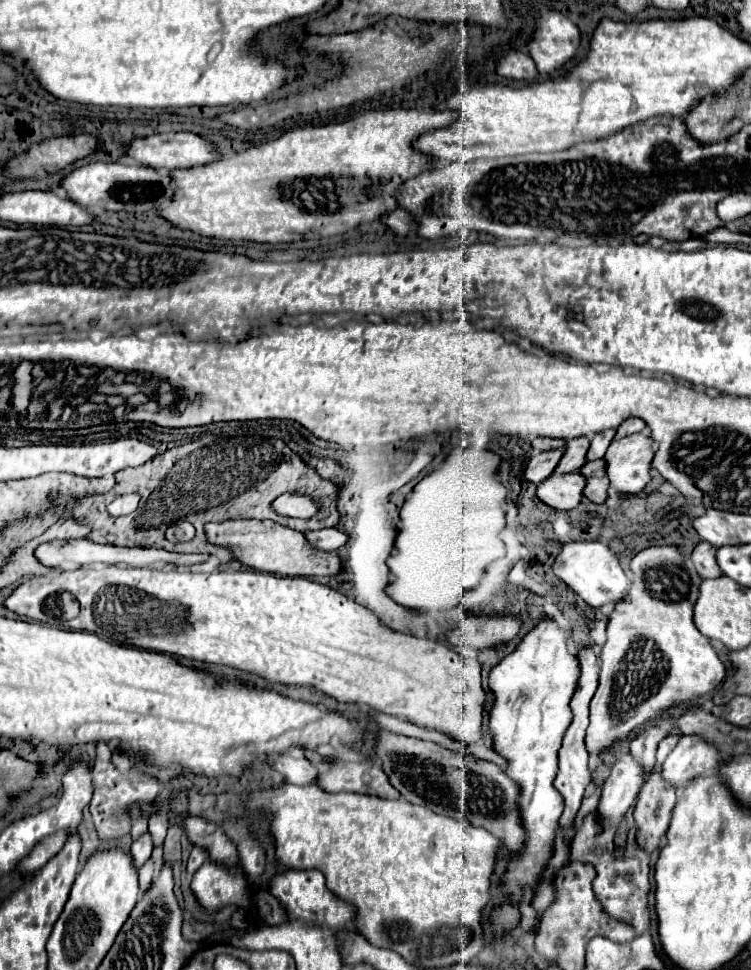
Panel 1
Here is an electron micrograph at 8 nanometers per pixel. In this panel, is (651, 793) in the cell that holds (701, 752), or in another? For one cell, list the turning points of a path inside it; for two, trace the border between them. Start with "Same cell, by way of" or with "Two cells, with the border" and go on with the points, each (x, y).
Two cells, with the border (679, 790), (667, 785), (660, 776), (660, 772), (661, 765), (677, 746), (680, 737)

